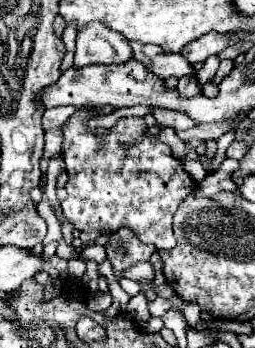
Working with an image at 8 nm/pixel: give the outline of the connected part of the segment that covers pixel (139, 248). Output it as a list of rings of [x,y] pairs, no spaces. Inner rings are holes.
[[[122,227],[114,235],[108,235],[104,247],[114,271],[118,273],[126,271],[138,261],[150,261],[150,255],[156,251],[156,247],[142,243],[134,231],[130,231],[130,227]]]

